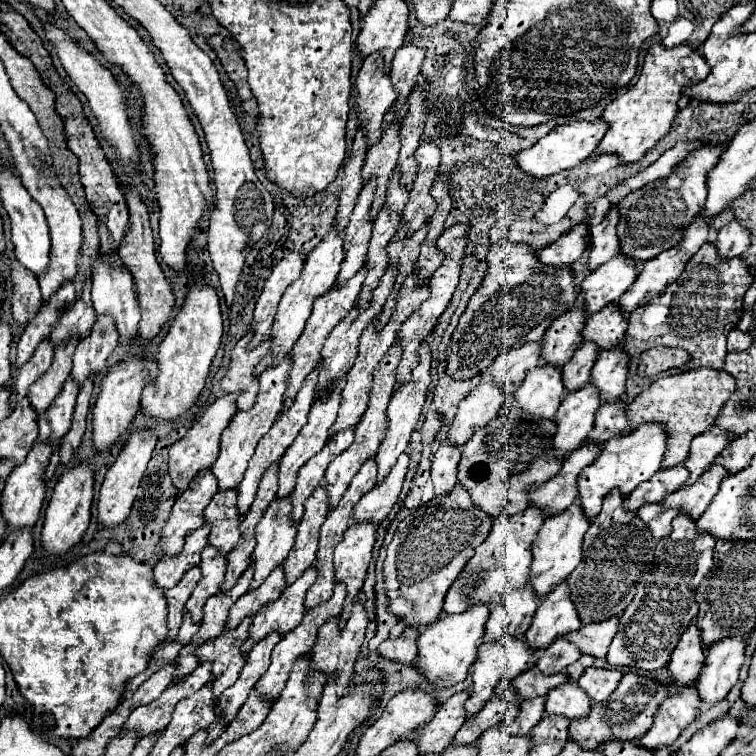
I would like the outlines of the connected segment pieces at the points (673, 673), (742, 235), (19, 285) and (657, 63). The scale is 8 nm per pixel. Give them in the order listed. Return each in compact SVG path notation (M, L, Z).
M691 623L683 633L683 637L679 639L679 645L675 647L671 661L667 665L671 685L675 687L695 685L703 663L705 663L705 649L699 637L699 627Z
M731 221L719 231L715 249L721 259L733 259L733 257L739 257L749 247L749 241L751 241L749 231L737 221Z
M11 259L11 281L13 281L13 319L21 323L21 327L27 325L29 319L35 317L35 313L41 307L41 293L37 285L37 277L33 273L27 273L23 265L19 265L17 259Z
M653 45L645 57L643 69L633 85L611 101L601 119L607 121L609 129L603 141L597 147L597 153L613 153L621 159L621 163L639 161L661 137L665 137L671 129L671 123L677 115L677 101L681 97L681 89L687 85L695 85L707 77L709 65L705 59L691 49L689 45L679 45L673 49L665 49L663 45Z

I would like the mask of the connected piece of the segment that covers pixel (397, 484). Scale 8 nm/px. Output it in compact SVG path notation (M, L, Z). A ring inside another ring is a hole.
M403 453L399 457L399 461L395 463L395 467L391 469L391 473L385 477L383 485L373 487L353 509L351 521L353 523L373 523L379 525L393 509L393 505L399 499L401 487L403 487L403 479L407 473L407 465L409 465L409 455Z

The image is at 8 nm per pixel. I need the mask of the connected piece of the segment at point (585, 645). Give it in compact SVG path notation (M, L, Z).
M617 617L607 619L603 623L583 625L579 631L569 633L569 641L577 645L577 649L591 657L605 657L611 645L613 635L617 633Z

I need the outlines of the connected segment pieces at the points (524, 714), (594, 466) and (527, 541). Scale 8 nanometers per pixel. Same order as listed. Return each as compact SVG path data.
M535 697L529 701L521 701L519 705L519 735L529 735L529 731L545 717L545 697Z
M641 425L639 429L635 429L623 437L615 437L615 439L607 441L607 445L601 447L599 457L591 465L587 465L579 473L579 479L577 479L579 503L583 507L585 517L593 519L599 515L601 501L611 489L619 489L623 493L623 497L629 497L631 491L639 483L649 481L661 467L665 445L667 445L667 433L665 433L663 425Z
M527 507L519 515L499 515L497 523L489 531L489 537L475 549L475 555L467 561L457 581L453 581L447 597L443 601L443 613L463 613L471 605L499 605L503 597L515 589L527 585L529 565L533 561L531 545L537 537L537 531L543 525L543 513L535 507Z

